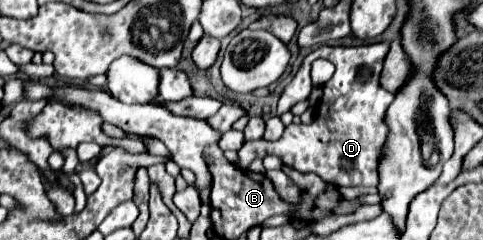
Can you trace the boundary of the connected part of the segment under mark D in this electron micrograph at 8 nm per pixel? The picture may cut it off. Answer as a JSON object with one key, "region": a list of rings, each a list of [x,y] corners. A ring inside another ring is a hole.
{"region":[[[389,43],[361,45],[361,47],[329,47],[321,45],[311,51],[303,65],[311,65],[315,59],[327,59],[335,65],[333,77],[323,85],[323,97],[313,107],[315,121],[310,124],[292,123],[284,130],[279,141],[245,141],[239,149],[239,165],[245,169],[255,157],[279,155],[287,167],[301,173],[315,173],[325,183],[337,187],[343,185],[365,185],[377,187],[377,163],[387,139],[385,111],[393,101],[393,93],[379,85],[383,59],[389,53]]]}

